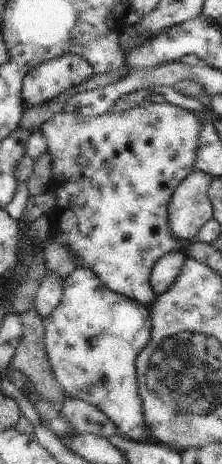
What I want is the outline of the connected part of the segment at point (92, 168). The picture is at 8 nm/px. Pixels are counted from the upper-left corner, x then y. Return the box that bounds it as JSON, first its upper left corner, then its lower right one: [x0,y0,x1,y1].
[40,101,206,308]

